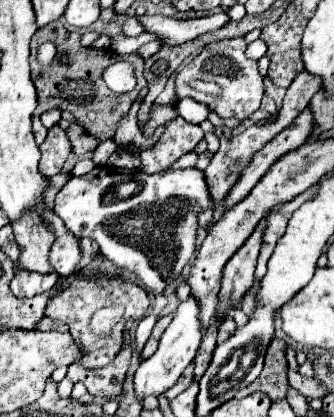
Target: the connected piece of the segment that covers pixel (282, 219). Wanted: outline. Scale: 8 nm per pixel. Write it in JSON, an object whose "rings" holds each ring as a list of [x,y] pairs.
{"rings":[[[311,186],[309,190],[305,190],[303,194],[299,194],[293,202],[289,204],[283,204],[279,208],[275,208],[269,216],[267,216],[267,228],[263,232],[263,244],[261,244],[261,256],[257,258],[257,268],[255,268],[255,280],[259,282],[263,276],[265,276],[265,270],[267,270],[267,260],[277,244],[277,240],[283,236],[285,228],[287,228],[287,222],[289,222],[289,216],[299,208],[299,204],[303,204],[305,200],[313,198],[313,194],[317,192],[317,186]]]}

